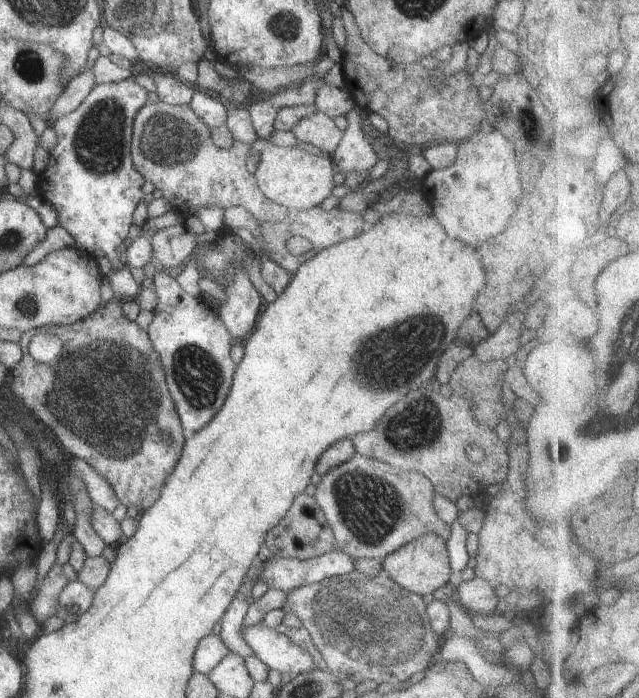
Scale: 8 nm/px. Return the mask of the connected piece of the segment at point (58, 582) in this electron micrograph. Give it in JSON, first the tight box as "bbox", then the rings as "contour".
{"bbox":[27,563,70,625],"contour":[[[54,563],[49,572],[42,578],[42,584],[38,588],[36,598],[27,604],[27,610],[35,617],[39,625],[56,614],[59,594],[70,581],[64,574],[63,568]]]}

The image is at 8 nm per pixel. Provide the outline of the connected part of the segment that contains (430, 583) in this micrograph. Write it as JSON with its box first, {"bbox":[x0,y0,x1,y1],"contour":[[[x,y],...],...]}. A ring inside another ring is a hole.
{"bbox":[381,533,454,596],"contour":[[[434,533],[420,535],[416,540],[401,546],[383,559],[381,565],[383,572],[386,572],[396,584],[422,596],[432,594],[454,578],[449,565],[446,541]]]}

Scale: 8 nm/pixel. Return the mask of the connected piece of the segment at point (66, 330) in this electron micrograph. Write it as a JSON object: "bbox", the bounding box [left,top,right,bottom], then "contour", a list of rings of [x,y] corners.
{"bbox":[3,296,187,513],"contour":[[[114,296],[114,298],[103,307],[96,309],[92,314],[89,314],[86,318],[79,320],[77,323],[63,326],[50,326],[50,330],[52,330],[52,332],[66,344],[66,348],[68,348],[68,354],[64,356],[64,366],[60,366],[58,370],[46,368],[46,366],[40,364],[40,362],[32,360],[32,356],[28,356],[28,352],[26,352],[26,354],[23,354],[22,360],[18,362],[12,370],[8,370],[4,380],[3,392],[14,402],[22,404],[24,410],[28,410],[30,414],[32,414],[32,418],[36,418],[46,430],[49,430],[68,454],[81,458],[96,470],[98,475],[104,477],[114,489],[119,504],[124,504],[127,508],[129,506],[136,506],[141,513],[147,508],[150,508],[150,506],[158,500],[162,487],[165,485],[166,478],[169,477],[169,474],[179,461],[179,456],[181,455],[181,450],[183,449],[187,434],[183,430],[181,420],[178,418],[176,410],[174,410],[174,402],[172,402],[172,398],[170,398],[170,392],[168,392],[168,386],[166,386],[166,380],[164,380],[164,368],[162,368],[162,364],[160,364],[160,358],[158,358],[156,350],[154,350],[149,334],[143,328],[140,328],[136,321],[131,321],[129,318],[125,317],[122,302],[122,298]]]}

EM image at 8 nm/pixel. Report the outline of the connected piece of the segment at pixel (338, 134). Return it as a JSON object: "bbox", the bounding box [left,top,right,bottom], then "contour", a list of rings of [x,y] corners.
{"bbox":[291,112,344,156],"contour":[[[322,112],[304,117],[291,131],[298,141],[320,148],[326,156],[332,156],[344,134],[336,127],[334,118]]]}

